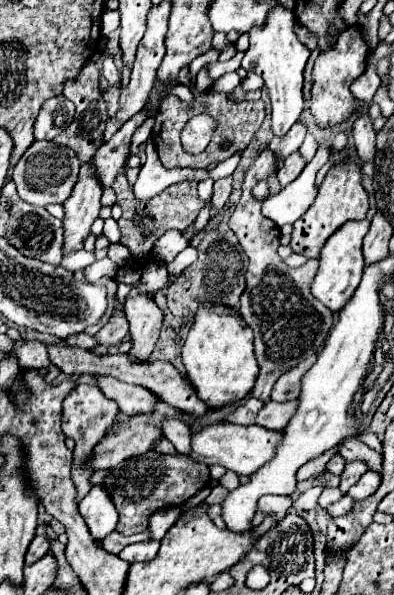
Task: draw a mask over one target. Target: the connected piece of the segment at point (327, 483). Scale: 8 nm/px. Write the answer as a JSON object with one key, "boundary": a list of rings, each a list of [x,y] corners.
{"boundary":[[[325,470],[324,472],[314,475],[307,480],[302,481],[302,483],[298,483],[298,487],[296,487],[296,491],[298,493],[302,493],[302,491],[306,491],[308,487],[312,486],[323,486],[323,487],[338,487],[340,484],[339,476],[335,476],[329,471]]]}

